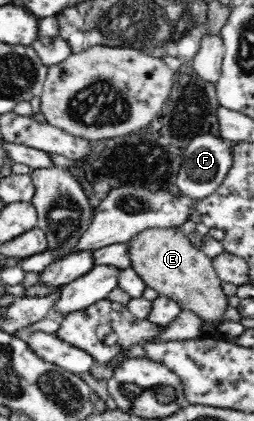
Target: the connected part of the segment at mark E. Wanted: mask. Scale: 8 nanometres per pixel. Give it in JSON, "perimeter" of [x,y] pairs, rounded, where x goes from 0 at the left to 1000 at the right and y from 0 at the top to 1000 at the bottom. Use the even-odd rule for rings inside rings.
{"perimeter":[[[598,539],[535,553],[504,572],[512,629],[543,646],[591,686],[681,710],[717,736],[756,736],[819,772],[866,770],[898,734],[898,703],[882,698],[870,663],[850,648],[831,610],[772,587],[713,539]]]}

